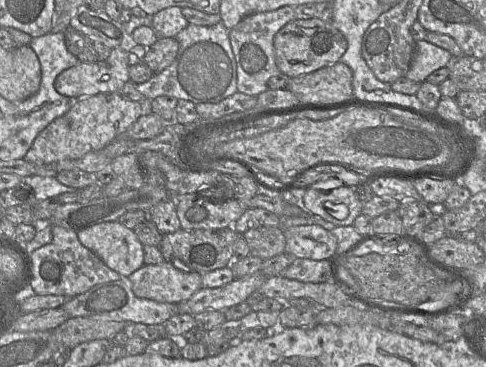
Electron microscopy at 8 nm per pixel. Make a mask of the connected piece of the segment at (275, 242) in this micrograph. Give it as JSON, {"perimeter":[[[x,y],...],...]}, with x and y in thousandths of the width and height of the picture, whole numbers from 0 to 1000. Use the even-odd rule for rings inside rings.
{"perimeter":[[[533,619],[498,640],[508,657],[516,695],[549,708],[588,684],[588,646],[578,619]]]}

